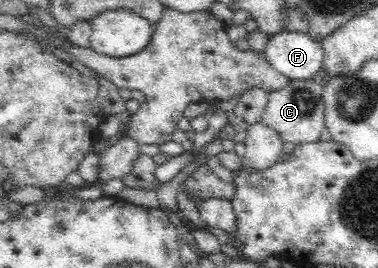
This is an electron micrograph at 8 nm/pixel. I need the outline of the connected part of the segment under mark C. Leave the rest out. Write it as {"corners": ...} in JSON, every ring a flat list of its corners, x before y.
{"corners":[[290,80,284,89,270,92,269,103,261,122,277,131,283,143,293,143,297,146,301,143,317,142,326,128,323,89,322,80]]}

